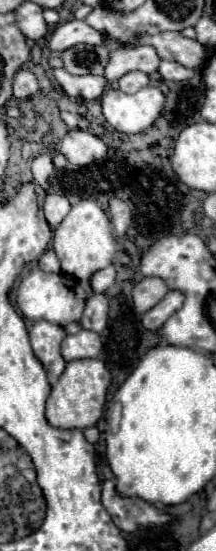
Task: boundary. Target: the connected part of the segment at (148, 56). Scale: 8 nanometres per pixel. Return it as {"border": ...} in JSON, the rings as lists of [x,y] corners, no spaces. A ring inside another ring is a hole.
{"border":[[[137,45],[137,47],[123,47],[123,49],[111,49],[109,63],[105,67],[107,81],[117,81],[123,77],[123,73],[129,71],[143,71],[143,73],[155,73],[161,59],[151,49],[151,45]]]}

